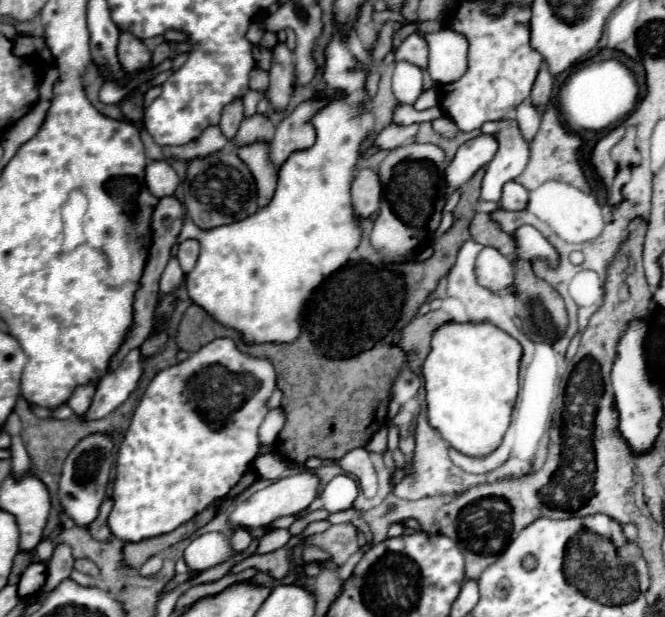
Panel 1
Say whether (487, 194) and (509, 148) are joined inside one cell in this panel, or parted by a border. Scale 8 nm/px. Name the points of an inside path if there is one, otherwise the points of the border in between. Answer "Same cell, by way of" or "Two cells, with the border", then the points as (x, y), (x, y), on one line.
Same cell, by way of (495, 171)

